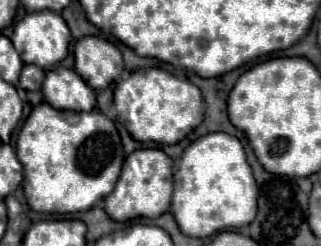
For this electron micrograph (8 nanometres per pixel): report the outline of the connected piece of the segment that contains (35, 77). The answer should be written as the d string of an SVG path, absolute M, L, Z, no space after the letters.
M26 64L20 74L20 88L24 90L40 90L44 82L44 70L32 64Z

